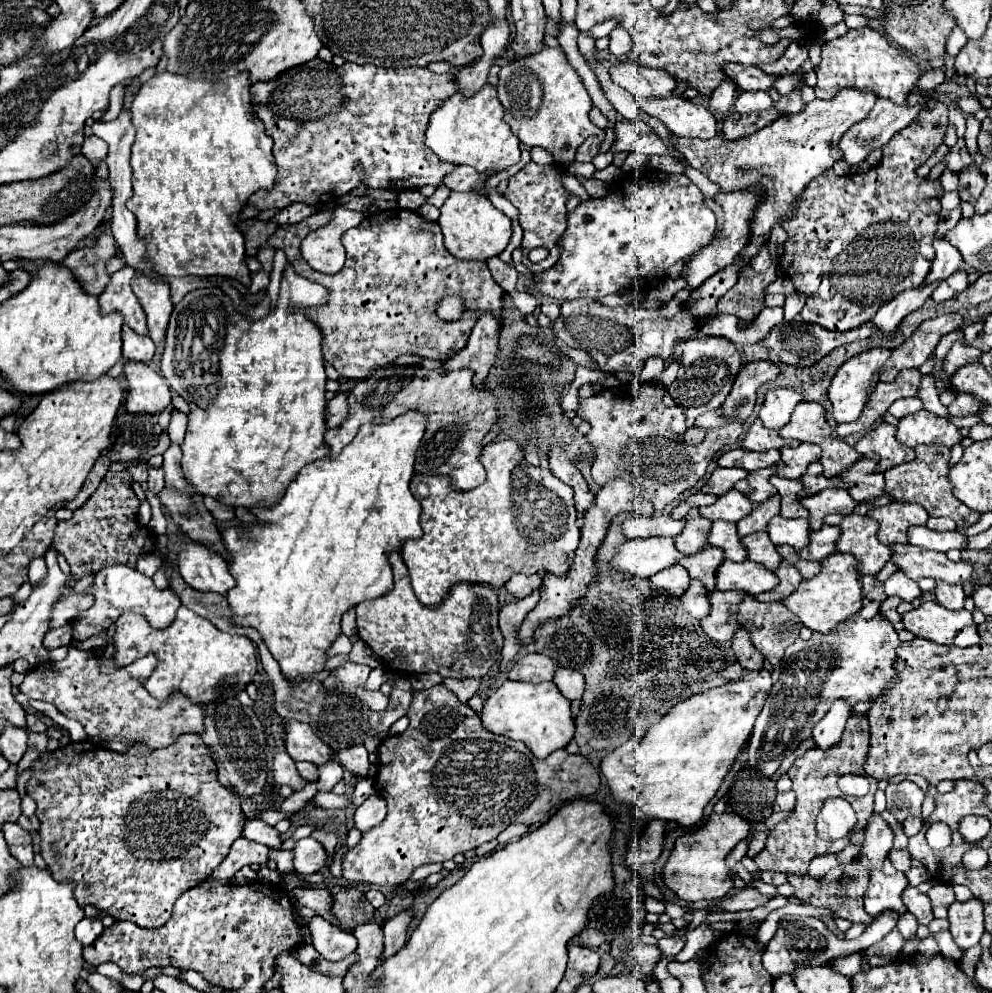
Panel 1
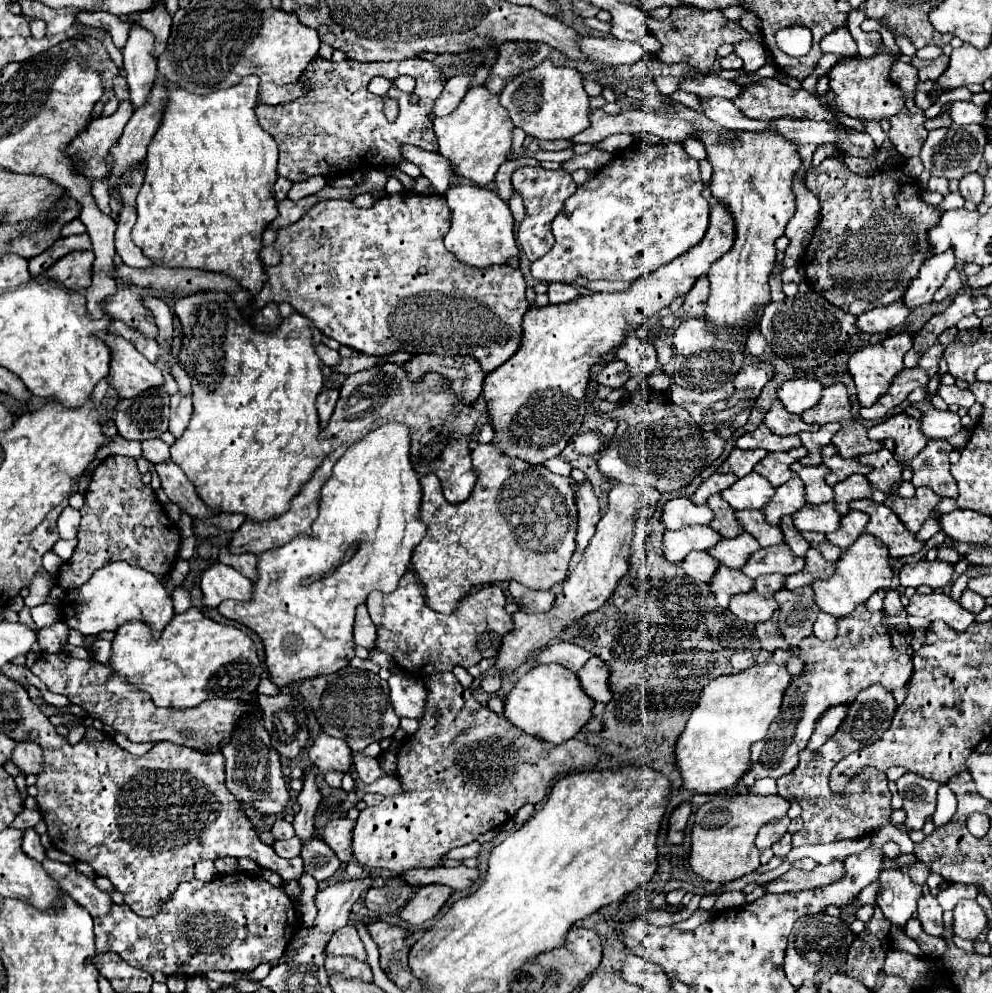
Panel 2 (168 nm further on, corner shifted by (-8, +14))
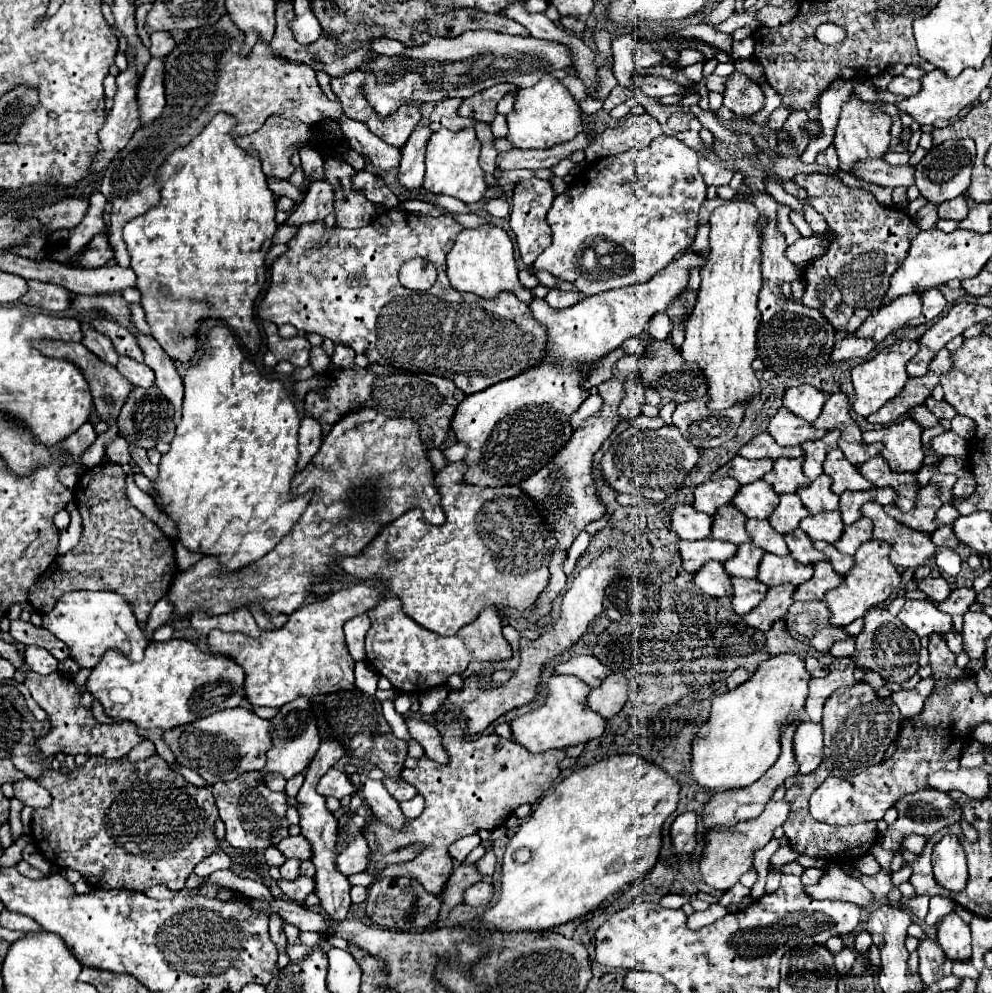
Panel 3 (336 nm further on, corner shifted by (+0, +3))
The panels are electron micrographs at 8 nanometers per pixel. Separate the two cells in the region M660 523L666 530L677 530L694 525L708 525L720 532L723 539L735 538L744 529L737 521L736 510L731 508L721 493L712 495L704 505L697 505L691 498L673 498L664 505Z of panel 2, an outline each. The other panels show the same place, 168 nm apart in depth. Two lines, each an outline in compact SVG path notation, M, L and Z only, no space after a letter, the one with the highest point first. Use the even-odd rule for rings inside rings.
M721 493L709 497L706 504L714 512L712 523L709 523L708 526L720 532L723 539L735 538L742 534L744 529L741 527L740 521L737 521L736 510L731 508L726 500L723 500Z
M673 498L664 505L660 523L666 530L677 530L694 525L709 525L714 512L706 503L697 505L691 498Z

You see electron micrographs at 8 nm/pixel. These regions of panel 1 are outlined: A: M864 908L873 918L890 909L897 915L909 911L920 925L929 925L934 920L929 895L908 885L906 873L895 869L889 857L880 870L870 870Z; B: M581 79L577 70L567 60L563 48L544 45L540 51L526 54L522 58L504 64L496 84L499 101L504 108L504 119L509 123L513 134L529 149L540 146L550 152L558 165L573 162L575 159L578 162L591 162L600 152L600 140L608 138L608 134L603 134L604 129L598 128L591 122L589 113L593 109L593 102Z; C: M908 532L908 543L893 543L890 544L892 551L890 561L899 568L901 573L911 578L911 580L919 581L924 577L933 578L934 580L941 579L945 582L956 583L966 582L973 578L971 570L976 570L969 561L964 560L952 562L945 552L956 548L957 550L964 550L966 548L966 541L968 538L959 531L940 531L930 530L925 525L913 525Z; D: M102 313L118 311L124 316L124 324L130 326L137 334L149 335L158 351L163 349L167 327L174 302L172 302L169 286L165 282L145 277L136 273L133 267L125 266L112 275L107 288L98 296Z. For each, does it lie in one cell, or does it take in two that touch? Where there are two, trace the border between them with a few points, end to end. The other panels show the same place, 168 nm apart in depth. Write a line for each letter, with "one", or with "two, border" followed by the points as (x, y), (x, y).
A: two, border (908, 885), (900, 895), (906, 910)
B: two, border (600, 139), (596, 135), (589, 135), (576, 148), (576, 158)
C: two, border (908, 543), (926, 549), (944, 553)
D: two, border (136, 273), (131, 281), (131, 288), (146, 316), (148, 334)

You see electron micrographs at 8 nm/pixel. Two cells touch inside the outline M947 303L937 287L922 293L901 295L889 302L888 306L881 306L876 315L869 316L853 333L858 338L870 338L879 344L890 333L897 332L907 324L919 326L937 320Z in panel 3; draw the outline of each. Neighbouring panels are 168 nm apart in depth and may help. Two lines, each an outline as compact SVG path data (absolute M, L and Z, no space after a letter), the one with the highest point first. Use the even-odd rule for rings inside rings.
M932 287L929 290L925 290L922 294L922 311L921 315L912 319L910 322L910 326L919 326L924 325L927 322L931 322L937 320L943 309L945 309L945 305L947 305L947 301L943 293L941 293L940 289L937 287Z
M921 293L901 295L889 302L888 306L881 306L876 315L869 316L853 333L858 338L870 338L879 344L890 333L910 324L912 319L921 315L921 311Z

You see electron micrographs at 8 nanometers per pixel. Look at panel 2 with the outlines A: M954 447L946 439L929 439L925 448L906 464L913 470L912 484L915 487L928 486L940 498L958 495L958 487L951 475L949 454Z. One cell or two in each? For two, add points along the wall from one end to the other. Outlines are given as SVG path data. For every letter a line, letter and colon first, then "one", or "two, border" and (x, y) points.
A: one

